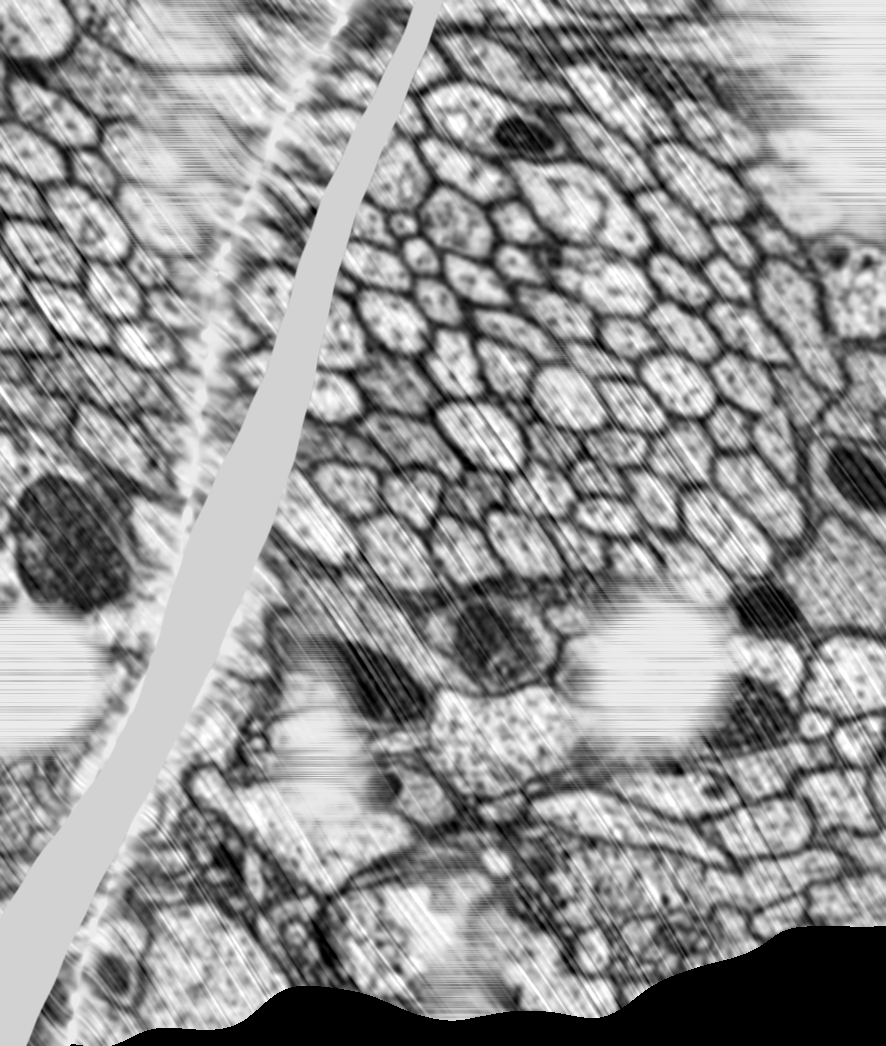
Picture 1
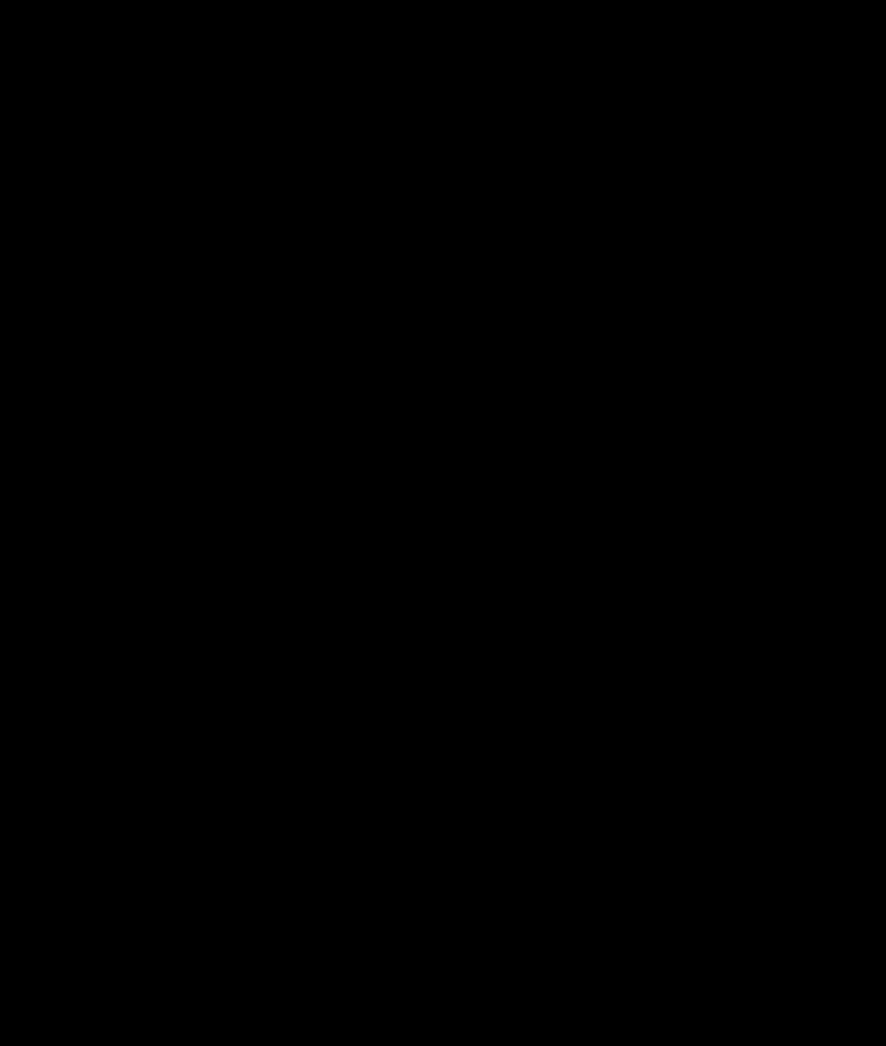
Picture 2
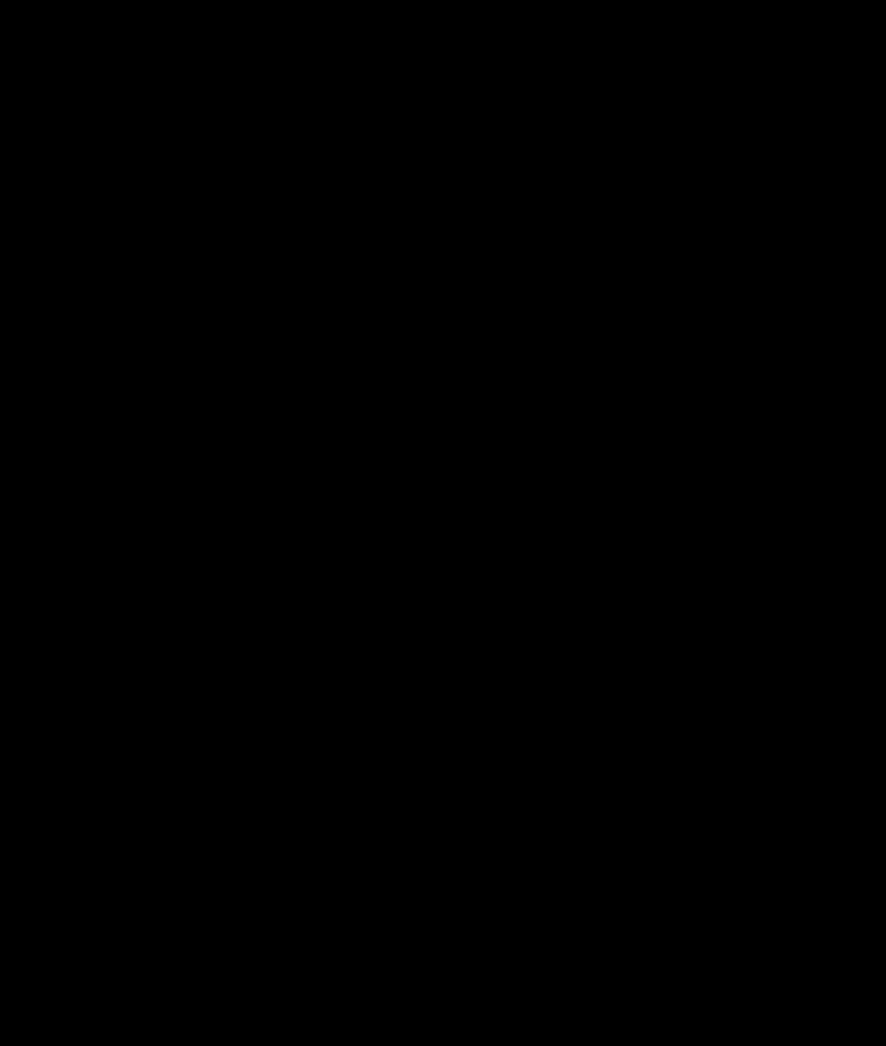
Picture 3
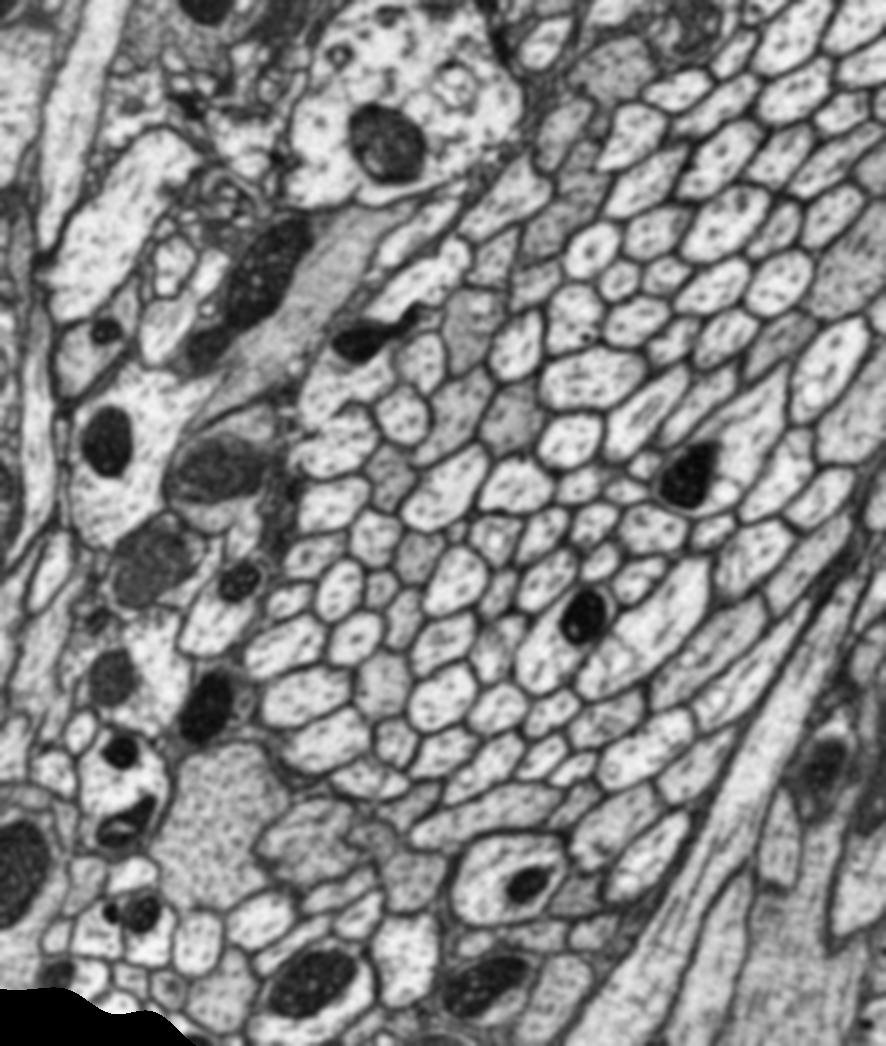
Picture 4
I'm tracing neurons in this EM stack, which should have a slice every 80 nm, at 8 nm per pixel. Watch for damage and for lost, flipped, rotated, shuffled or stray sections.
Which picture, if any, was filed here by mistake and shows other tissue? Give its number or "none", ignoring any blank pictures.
none

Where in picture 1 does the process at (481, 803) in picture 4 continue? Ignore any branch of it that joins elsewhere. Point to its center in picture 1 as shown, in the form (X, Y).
(790, 302)

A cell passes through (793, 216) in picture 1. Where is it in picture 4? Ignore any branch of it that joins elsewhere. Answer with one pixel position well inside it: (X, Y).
(598, 839)

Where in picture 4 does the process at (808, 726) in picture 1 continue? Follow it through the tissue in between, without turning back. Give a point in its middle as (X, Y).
(80, 734)

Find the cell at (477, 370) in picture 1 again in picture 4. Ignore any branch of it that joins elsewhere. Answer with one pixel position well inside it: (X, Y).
(518, 487)

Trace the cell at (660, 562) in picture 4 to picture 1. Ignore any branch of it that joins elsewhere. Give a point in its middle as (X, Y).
(515, 222)

